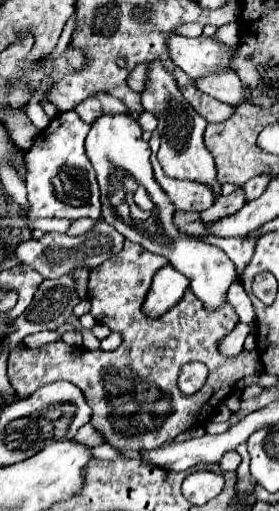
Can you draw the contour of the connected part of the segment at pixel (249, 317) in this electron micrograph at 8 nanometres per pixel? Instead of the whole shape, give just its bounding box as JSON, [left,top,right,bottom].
[228,282,254,328]

